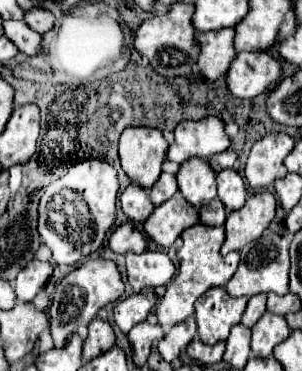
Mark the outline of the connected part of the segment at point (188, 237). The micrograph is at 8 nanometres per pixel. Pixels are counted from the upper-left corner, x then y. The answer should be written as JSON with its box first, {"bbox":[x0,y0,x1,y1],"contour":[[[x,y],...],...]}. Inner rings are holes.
{"bbox":[157,223,239,327],"contour":[[[195,223],[193,227],[185,229],[183,235],[183,245],[177,251],[177,259],[179,259],[179,273],[177,277],[167,285],[167,291],[157,307],[157,317],[159,317],[159,325],[163,327],[173,327],[181,321],[185,321],[187,317],[193,315],[193,303],[197,297],[201,297],[207,289],[211,287],[223,287],[233,273],[237,271],[239,265],[239,253],[229,253],[229,255],[221,255],[219,249],[225,241],[225,229],[223,227],[209,227],[203,223]]]}

